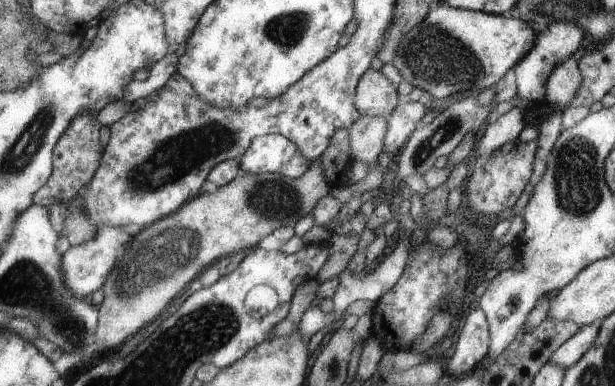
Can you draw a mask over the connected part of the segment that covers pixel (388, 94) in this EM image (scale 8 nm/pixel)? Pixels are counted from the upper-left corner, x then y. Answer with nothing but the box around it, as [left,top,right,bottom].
[355,69,400,118]

